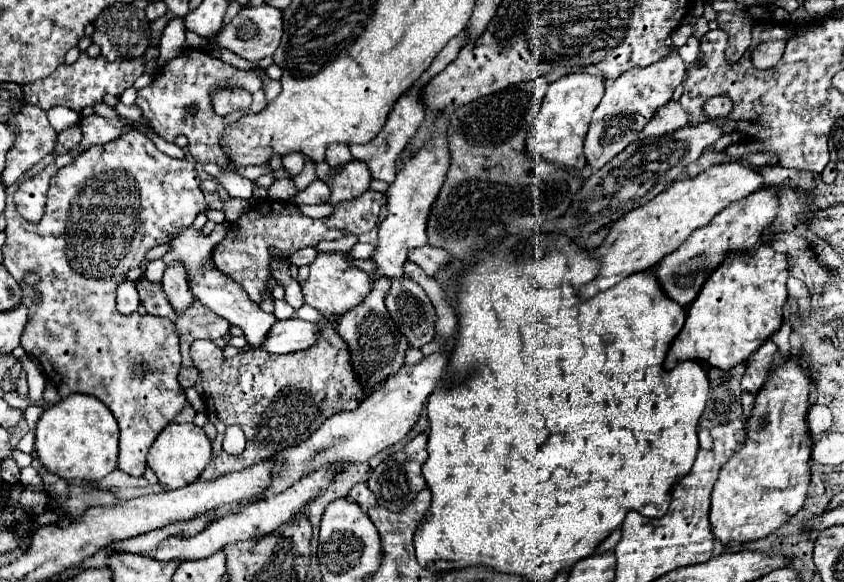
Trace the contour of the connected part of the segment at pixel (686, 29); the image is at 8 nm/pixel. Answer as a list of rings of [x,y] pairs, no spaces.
[[[691,24],[685,25],[683,28],[677,28],[671,34],[673,45],[681,47],[687,41],[687,39],[693,34],[693,27]]]

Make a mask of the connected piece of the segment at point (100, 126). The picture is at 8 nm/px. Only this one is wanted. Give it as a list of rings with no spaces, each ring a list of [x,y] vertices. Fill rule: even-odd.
[[[97,115],[83,117],[81,119],[83,127],[83,141],[81,145],[103,145],[113,139],[117,139],[125,127],[125,121],[121,119],[103,119]]]

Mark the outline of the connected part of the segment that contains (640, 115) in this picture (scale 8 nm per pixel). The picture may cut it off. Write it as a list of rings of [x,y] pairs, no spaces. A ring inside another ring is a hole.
[[[671,49],[671,53],[663,61],[645,69],[631,69],[605,89],[605,95],[593,113],[591,127],[585,137],[585,157],[593,171],[601,169],[607,161],[611,161],[639,137],[645,123],[659,111],[659,107],[663,107],[671,99],[675,87],[683,81],[683,77],[685,63],[679,57],[677,49]]]

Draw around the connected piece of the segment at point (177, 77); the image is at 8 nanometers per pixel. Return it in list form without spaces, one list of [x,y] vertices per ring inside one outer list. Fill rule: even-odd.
[[[189,49],[181,53],[179,57],[171,59],[155,79],[139,91],[137,105],[143,109],[143,117],[149,119],[151,127],[159,137],[165,141],[171,141],[177,135],[185,135],[189,139],[189,153],[199,165],[205,163],[217,163],[217,165],[229,165],[223,149],[219,147],[219,137],[225,129],[225,125],[238,121],[241,117],[249,113],[259,113],[267,106],[267,99],[263,90],[263,81],[257,71],[239,71],[221,59],[211,57],[209,53],[201,49]],[[215,87],[243,87],[253,95],[253,103],[245,111],[237,111],[228,116],[218,116],[211,107],[211,91]],[[145,99],[145,101],[143,101]],[[195,107],[195,113],[189,113],[187,109]]]

